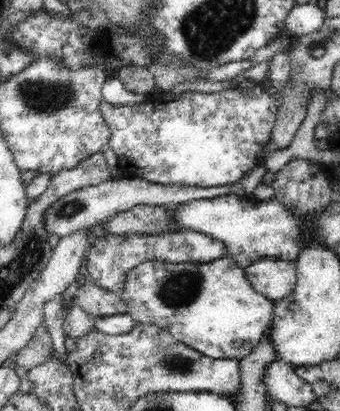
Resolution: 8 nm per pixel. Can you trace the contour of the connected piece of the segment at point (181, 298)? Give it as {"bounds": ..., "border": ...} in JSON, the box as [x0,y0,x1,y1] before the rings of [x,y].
{"bounds":[118,255,275,359],"border":[[[228,255],[208,263],[144,261],[128,271],[118,294],[125,303],[125,313],[130,314],[135,322],[161,327],[172,334],[176,341],[212,359],[244,359],[262,337],[267,335],[275,306],[274,301],[260,295],[252,287],[245,268],[241,268]]]}

